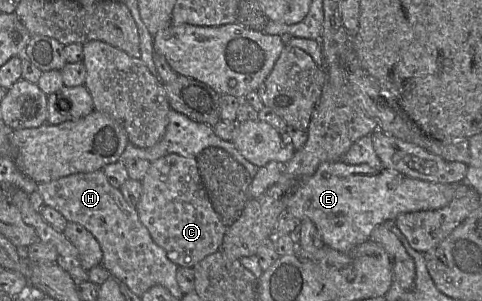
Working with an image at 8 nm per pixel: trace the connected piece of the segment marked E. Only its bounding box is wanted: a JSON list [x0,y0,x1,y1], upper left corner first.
[286,162,457,252]

